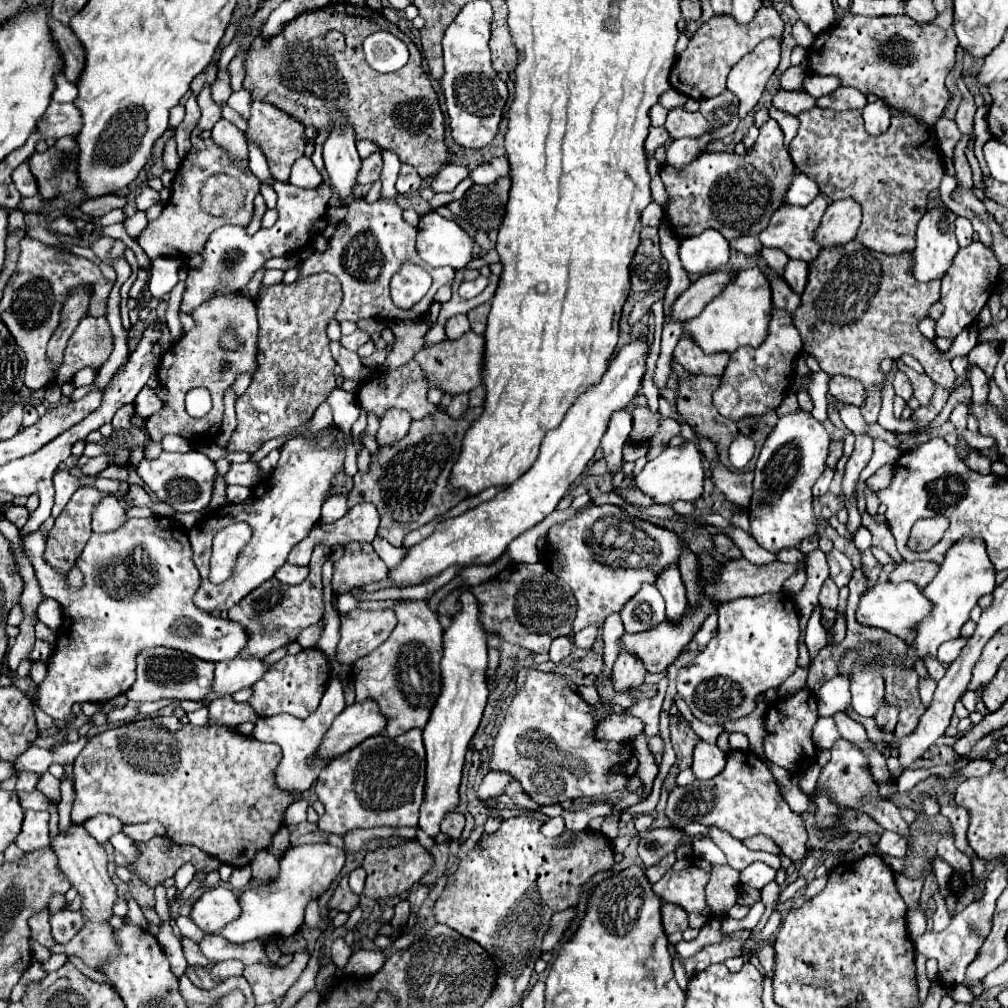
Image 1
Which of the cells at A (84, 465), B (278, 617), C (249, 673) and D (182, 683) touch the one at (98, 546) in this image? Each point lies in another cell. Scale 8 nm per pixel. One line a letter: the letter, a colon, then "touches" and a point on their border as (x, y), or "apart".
A: apart
B: touches (246, 629)
C: touches (227, 659)
D: touches (166, 647)

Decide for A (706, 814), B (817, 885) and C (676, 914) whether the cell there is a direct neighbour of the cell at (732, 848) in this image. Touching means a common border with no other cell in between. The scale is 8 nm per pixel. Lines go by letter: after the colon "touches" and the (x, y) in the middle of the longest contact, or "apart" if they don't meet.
A: touches (726, 831)
B: apart
C: apart

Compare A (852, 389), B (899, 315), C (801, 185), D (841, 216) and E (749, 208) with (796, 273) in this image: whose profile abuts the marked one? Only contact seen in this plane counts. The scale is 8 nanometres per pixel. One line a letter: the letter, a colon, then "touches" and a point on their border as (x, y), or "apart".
A: apart
B: touches (806, 280)
C: apart
D: apart
E: apart

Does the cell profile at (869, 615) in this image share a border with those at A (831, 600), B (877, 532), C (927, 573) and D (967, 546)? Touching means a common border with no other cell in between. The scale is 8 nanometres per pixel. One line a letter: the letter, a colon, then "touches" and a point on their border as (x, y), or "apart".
A: apart
B: apart
C: touches (906, 580)
D: touches (924, 618)

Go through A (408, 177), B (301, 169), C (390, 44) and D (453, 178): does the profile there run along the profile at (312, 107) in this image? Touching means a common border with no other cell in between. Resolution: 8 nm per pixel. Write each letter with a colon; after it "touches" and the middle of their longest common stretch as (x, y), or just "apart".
A: touches (415, 170)
B: apart
C: touches (397, 38)
D: touches (440, 170)

